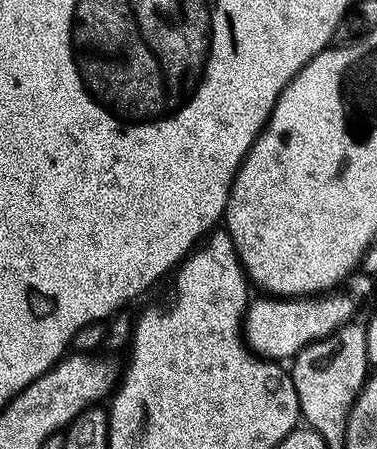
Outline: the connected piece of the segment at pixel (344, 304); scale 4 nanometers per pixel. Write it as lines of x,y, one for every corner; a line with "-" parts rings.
343,290
304,298
272,298
267,294
260,297
260,300
252,299
248,303
242,330
247,347
264,360
290,361
305,346
333,334
333,330
356,319
355,300
346,296

